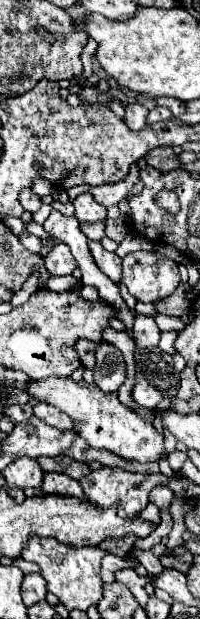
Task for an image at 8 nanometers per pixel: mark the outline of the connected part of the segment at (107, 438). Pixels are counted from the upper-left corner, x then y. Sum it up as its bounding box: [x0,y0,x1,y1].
[26,376,164,462]

